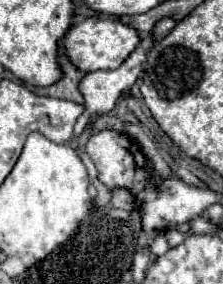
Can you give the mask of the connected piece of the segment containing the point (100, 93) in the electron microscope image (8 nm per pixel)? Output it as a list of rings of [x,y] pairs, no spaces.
[[[141,33],[141,43],[139,43],[139,49],[135,49],[135,53],[119,67],[119,69],[111,69],[111,71],[93,71],[93,73],[87,73],[83,77],[83,81],[79,83],[79,89],[85,97],[85,111],[77,119],[77,122],[74,127],[74,135],[79,136],[83,131],[88,127],[90,123],[91,116],[93,113],[109,113],[113,107],[115,107],[115,101],[117,97],[127,91],[139,77],[139,73],[143,71],[143,63],[147,61],[147,53],[151,51],[151,47],[157,43],[155,35],[151,33]]]

